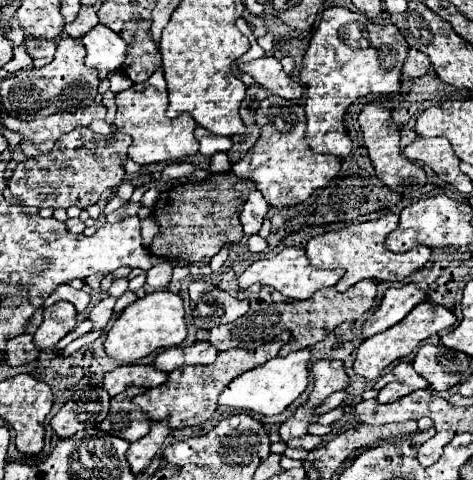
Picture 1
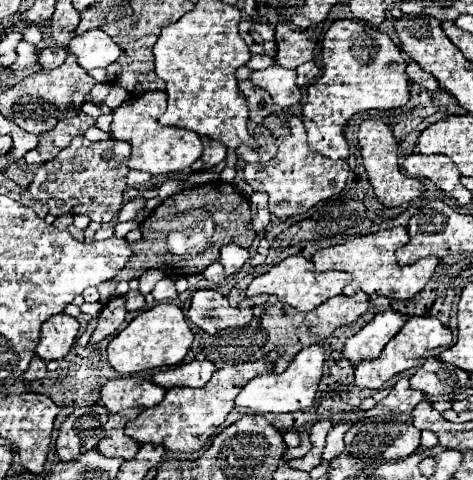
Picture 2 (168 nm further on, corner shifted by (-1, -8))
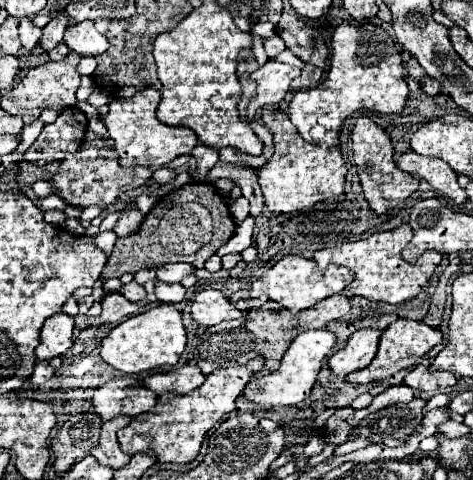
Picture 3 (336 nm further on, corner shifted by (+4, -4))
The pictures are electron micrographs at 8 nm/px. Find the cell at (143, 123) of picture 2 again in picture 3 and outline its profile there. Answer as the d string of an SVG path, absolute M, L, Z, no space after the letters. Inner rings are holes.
M145 88L137 92L133 98L115 98L109 104L109 112L103 116L103 122L109 130L109 138L113 138L113 148L119 154L123 166L147 166L161 168L175 160L181 154L189 154L197 146L197 136L193 130L183 126L165 126L155 118L157 102L161 100L159 90Z

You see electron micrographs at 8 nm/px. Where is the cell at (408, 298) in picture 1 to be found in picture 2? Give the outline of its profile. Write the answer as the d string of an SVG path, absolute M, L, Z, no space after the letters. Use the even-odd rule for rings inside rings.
M390 310L376 314L372 322L368 322L358 334L346 340L342 356L350 360L354 366L358 366L364 360L378 358L382 348L398 334L398 330L404 326L406 320L408 316Z

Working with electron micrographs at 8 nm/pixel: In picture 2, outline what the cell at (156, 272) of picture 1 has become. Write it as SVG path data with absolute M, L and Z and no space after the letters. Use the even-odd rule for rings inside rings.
M162 278L162 280L154 286L152 296L154 296L154 300L158 300L158 302L168 302L168 300L174 300L174 298L178 296L176 286L174 286L174 280L170 280L170 278Z

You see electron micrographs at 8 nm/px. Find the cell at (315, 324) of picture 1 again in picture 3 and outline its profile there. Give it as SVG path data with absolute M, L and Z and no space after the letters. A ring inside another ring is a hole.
M341 292L335 296L329 296L315 304L313 308L307 308L299 314L291 314L287 308L283 308L277 302L265 302L261 308L251 308L245 318L223 322L211 328L199 328L195 334L195 346L193 346L193 358L197 360L203 374L211 374L219 368L227 366L239 366L247 364L255 356L263 356L267 360L281 360L287 352L291 340L311 328L325 328L331 320L343 318L351 310L349 298Z

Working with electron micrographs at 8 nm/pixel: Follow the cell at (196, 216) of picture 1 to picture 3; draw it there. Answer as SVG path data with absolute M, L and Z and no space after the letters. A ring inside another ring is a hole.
M189 182L183 188L169 192L167 196L159 198L151 210L153 212L145 216L139 232L115 242L109 262L101 274L101 282L109 278L121 278L125 272L137 274L143 268L159 268L167 262L187 262L195 268L203 268L207 258L213 256L217 248L235 234L237 228L225 198L215 190L213 184L207 182Z

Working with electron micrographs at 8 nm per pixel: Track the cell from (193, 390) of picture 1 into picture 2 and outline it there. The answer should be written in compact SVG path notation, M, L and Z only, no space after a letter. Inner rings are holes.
M266 360L232 364L216 370L204 388L172 388L156 408L142 410L142 414L126 426L126 434L138 444L152 442L174 452L196 452L218 430L218 426L222 426L226 416L234 408L234 398L246 386L246 382L254 376L270 374L272 368L274 364Z

